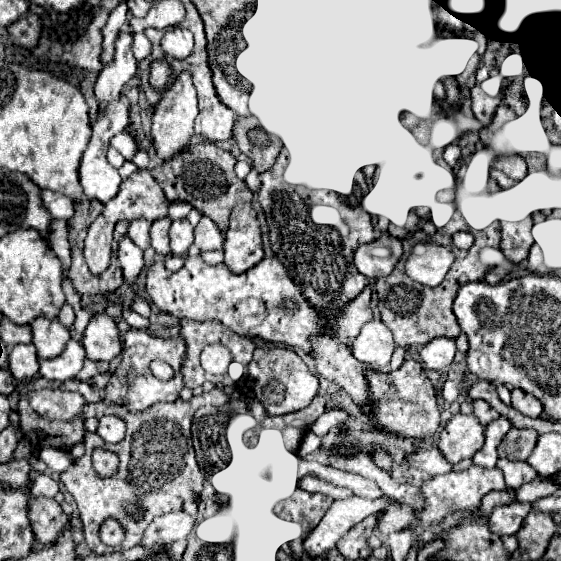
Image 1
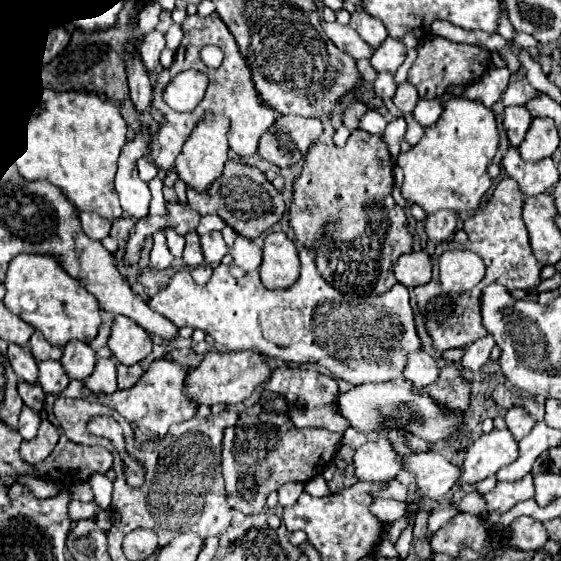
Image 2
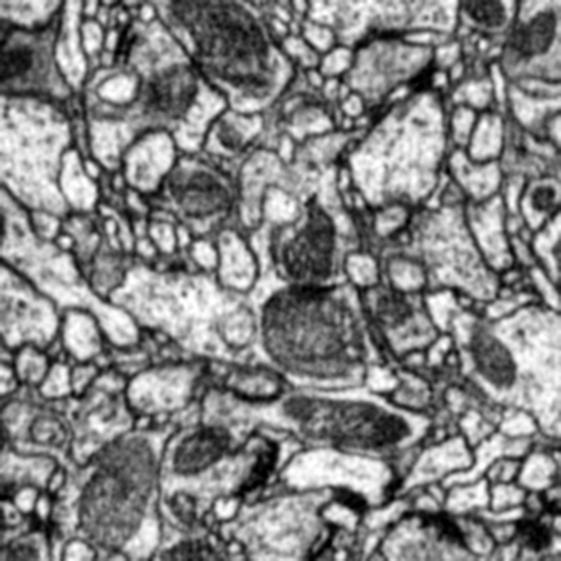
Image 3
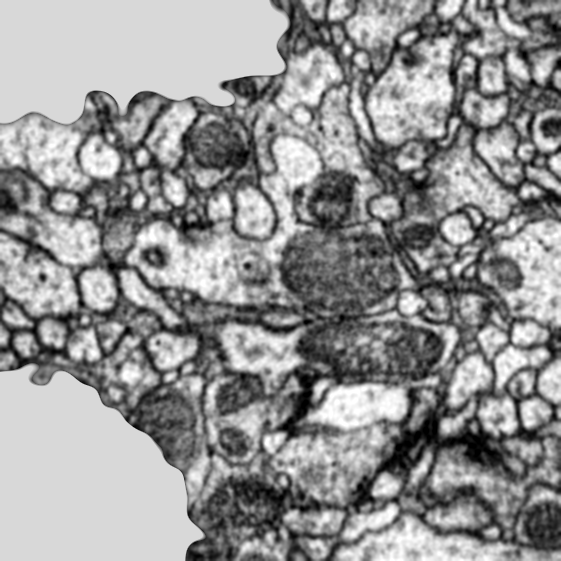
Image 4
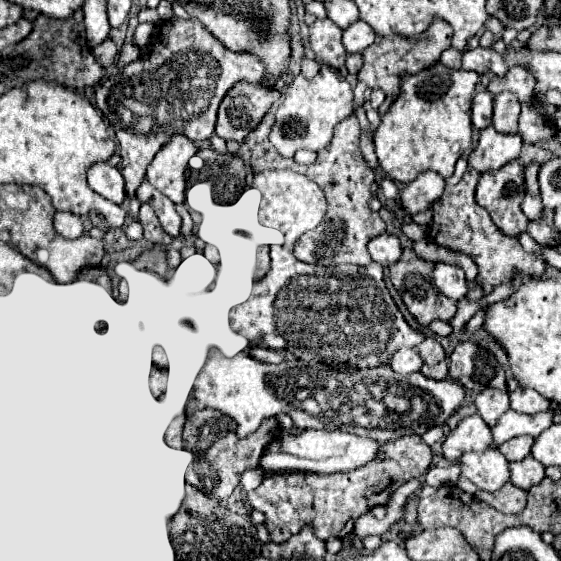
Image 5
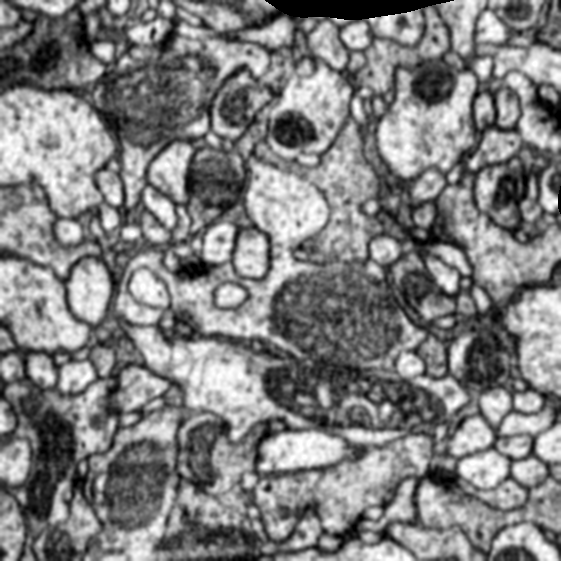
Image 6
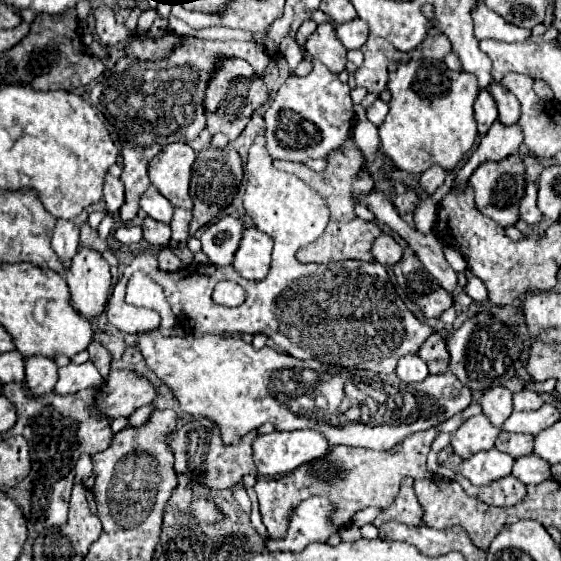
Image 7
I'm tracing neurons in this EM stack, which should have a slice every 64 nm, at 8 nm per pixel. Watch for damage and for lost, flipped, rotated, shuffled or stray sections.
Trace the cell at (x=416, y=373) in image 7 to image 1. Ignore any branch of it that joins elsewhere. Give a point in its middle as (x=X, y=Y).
(x=375, y=345)

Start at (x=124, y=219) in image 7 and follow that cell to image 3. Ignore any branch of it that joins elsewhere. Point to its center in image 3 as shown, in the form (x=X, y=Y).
(x=176, y=99)

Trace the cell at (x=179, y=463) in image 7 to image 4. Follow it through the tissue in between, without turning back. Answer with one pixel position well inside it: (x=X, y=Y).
(x=235, y=429)

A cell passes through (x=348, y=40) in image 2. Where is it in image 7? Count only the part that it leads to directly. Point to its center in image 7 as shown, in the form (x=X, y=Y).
(x=323, y=44)

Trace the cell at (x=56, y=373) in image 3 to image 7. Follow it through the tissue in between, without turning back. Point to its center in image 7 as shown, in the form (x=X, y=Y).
(x=73, y=378)

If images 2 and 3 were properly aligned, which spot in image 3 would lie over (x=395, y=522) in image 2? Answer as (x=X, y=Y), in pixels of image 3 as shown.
(x=336, y=525)

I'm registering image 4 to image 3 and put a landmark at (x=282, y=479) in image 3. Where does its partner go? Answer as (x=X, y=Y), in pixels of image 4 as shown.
(x=326, y=414)

